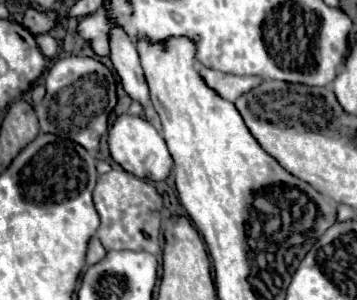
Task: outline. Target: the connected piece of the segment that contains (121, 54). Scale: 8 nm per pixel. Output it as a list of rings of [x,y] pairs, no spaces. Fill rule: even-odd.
[[[120,26],[110,28],[108,42],[110,42],[110,60],[112,60],[118,76],[122,78],[124,90],[134,100],[146,104],[148,102],[148,84],[144,80],[134,42],[128,38],[128,34],[124,34],[124,30]]]

